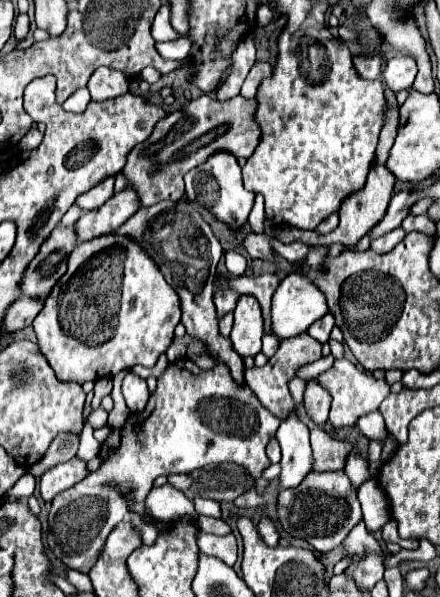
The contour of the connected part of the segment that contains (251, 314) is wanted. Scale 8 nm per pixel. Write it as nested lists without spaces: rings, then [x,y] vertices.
[[[241,295],[233,309],[233,329],[231,343],[241,357],[255,357],[261,351],[263,317],[259,303],[251,295]]]

